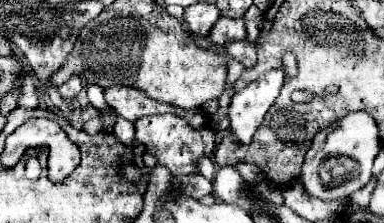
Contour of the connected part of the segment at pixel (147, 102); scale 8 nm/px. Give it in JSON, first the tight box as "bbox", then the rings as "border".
{"bbox":[105,86,175,122],"border":[[[113,86],[105,90],[105,102],[123,118],[135,122],[137,118],[151,116],[151,114],[163,114],[163,112],[175,112],[175,106],[157,102],[149,98],[147,94],[141,94],[141,90],[133,90],[133,86]]]}

